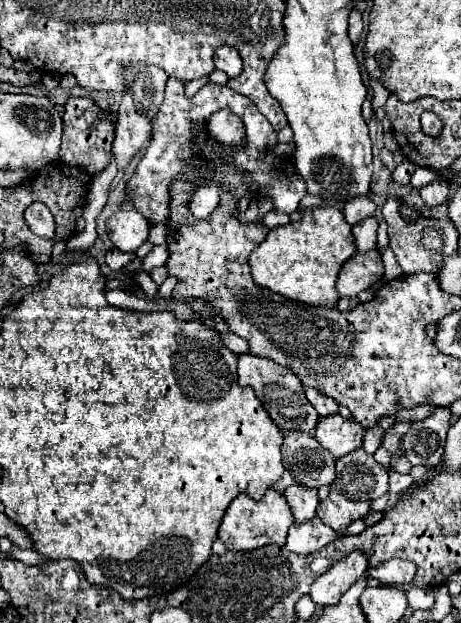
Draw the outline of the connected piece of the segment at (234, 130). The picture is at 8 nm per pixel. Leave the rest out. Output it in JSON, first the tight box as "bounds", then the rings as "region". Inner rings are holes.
{"bounds":[207,109,247,147],"region":[[[221,109],[207,119],[207,133],[209,139],[225,147],[243,147],[247,143],[243,121],[229,109]]]}

